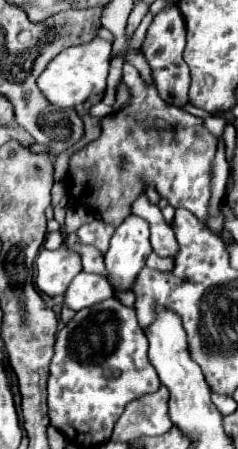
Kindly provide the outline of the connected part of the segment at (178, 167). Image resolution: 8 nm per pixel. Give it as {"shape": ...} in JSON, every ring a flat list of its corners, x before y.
{"shape":[[126,62,124,64,124,82,132,92,132,102,108,116,102,122,102,134,70,158,70,182,72,196,76,196,86,208,94,208,104,222,118,226,126,216,130,216,130,204,144,194,144,184,154,184,162,198,166,198,174,208,186,208,200,220,206,220,208,200,210,200,210,172,212,158,216,152,216,138,202,126,202,118,196,118,184,112,178,106,166,104,154,86,146,86,140,78,140,72]]}

